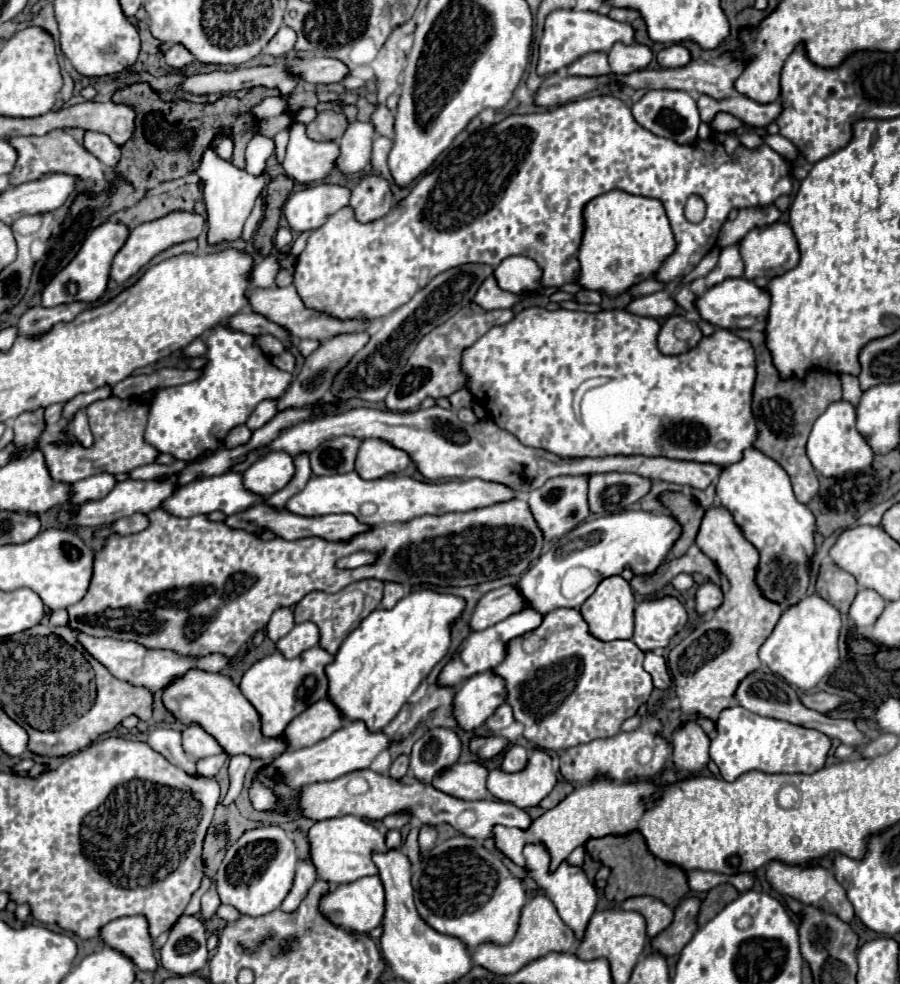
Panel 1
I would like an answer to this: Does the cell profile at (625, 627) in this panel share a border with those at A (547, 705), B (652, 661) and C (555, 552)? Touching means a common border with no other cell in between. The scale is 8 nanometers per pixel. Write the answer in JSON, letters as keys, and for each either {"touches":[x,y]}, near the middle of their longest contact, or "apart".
{"A":{"touches":[596,637]},"B":"apart","C":{"touches":[610,577]}}

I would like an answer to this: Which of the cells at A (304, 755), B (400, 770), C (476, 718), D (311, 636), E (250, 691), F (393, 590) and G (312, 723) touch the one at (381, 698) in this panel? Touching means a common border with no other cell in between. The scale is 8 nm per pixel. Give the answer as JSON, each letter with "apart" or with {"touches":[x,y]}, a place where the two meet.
{"A":{"touches":[365,724]},"B":"apart","C":"apart","D":"apart","E":{"touches":[326,673]},"F":{"touches":[397,602]},"G":{"touches":[336,706]}}

